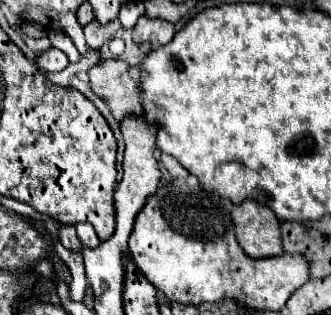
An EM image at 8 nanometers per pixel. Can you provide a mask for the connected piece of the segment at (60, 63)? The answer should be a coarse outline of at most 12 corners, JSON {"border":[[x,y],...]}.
{"border":[[48,49],[38,57],[44,71],[62,71],[69,61],[66,53]]}

